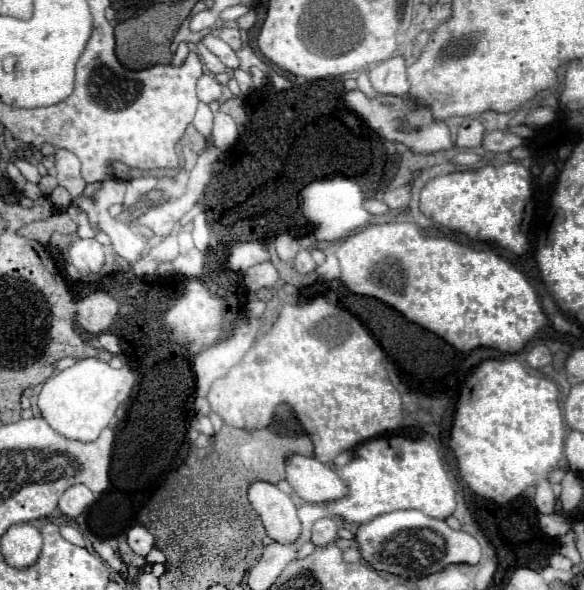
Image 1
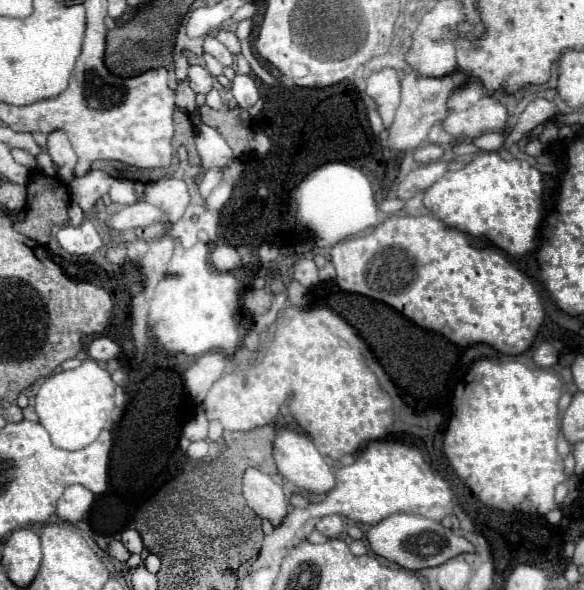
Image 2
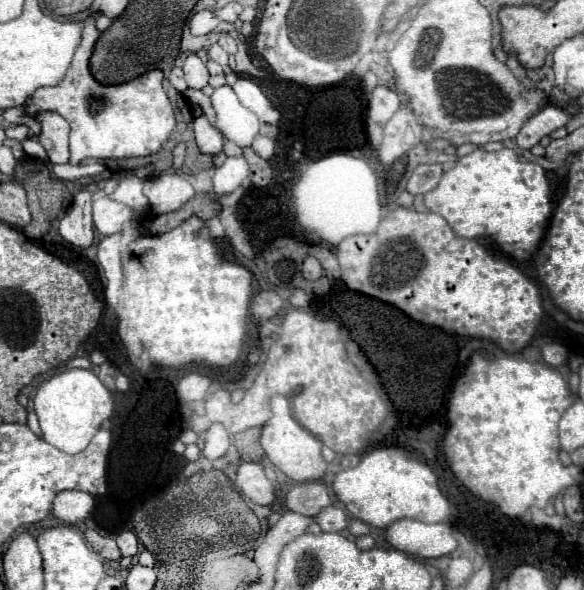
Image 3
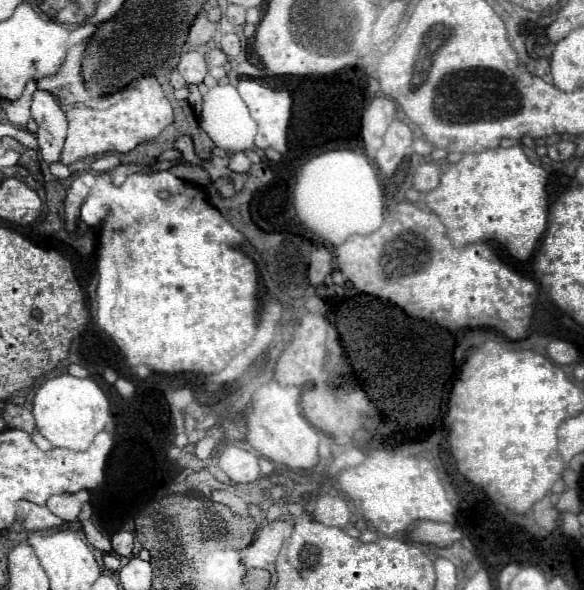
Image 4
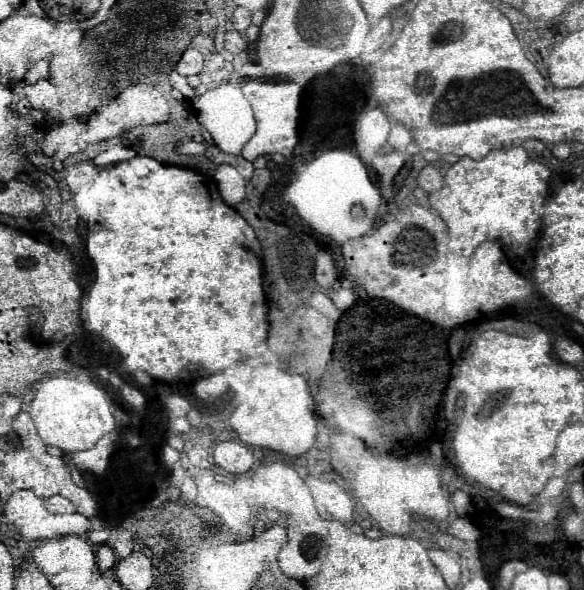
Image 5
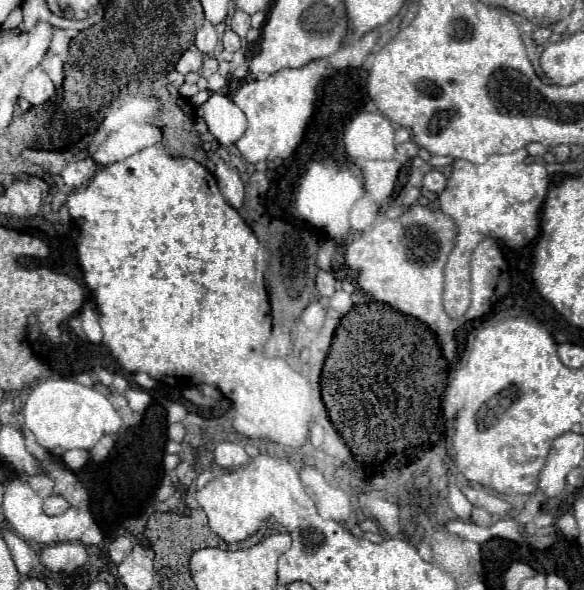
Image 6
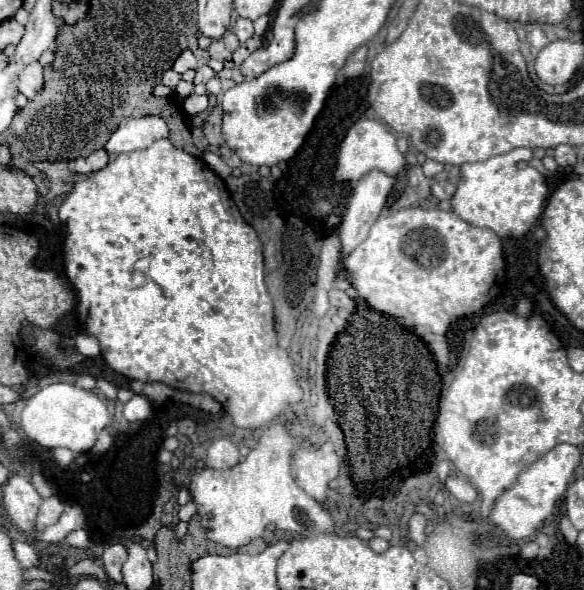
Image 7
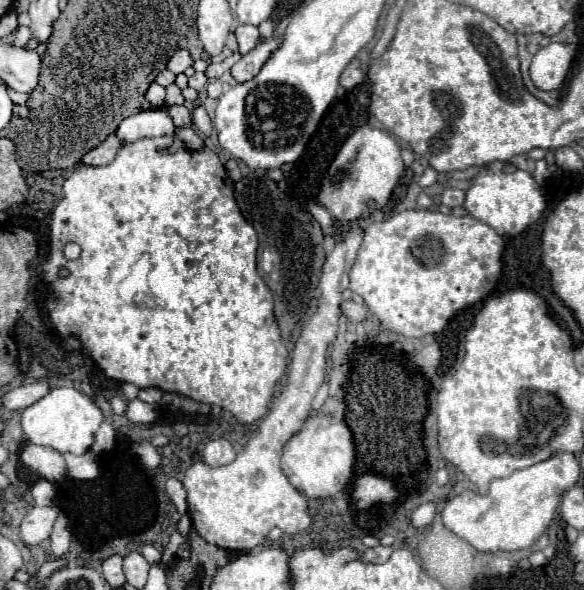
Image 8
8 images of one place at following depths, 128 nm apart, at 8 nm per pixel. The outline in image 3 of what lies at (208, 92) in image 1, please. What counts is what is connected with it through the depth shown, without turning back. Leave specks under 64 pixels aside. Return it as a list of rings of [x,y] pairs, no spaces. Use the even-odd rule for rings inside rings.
[[[190,54],[190,56],[184,60],[182,70],[184,70],[184,78],[186,78],[186,82],[188,82],[190,88],[202,90],[202,88],[208,84],[208,78],[210,78],[208,68],[206,68],[206,64],[204,64],[196,54]]]

